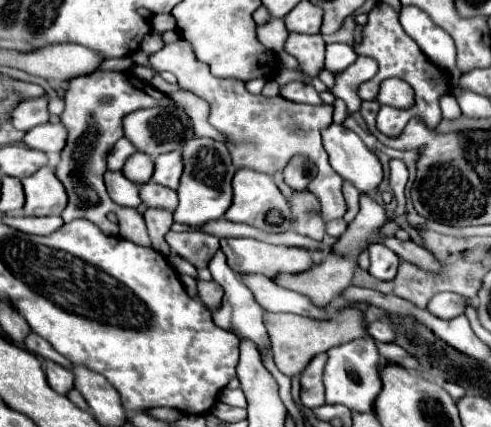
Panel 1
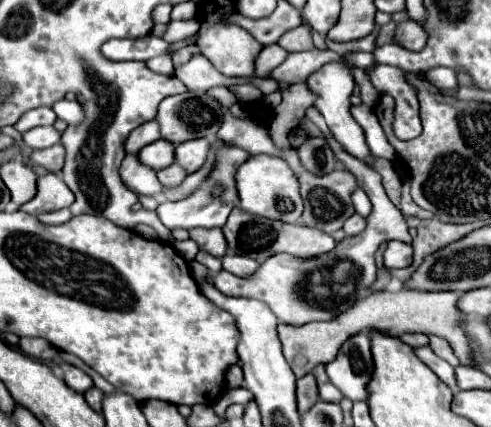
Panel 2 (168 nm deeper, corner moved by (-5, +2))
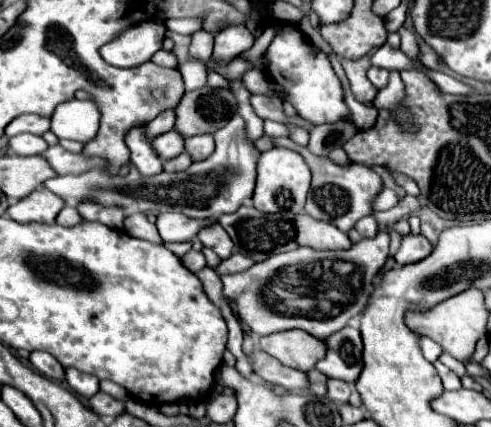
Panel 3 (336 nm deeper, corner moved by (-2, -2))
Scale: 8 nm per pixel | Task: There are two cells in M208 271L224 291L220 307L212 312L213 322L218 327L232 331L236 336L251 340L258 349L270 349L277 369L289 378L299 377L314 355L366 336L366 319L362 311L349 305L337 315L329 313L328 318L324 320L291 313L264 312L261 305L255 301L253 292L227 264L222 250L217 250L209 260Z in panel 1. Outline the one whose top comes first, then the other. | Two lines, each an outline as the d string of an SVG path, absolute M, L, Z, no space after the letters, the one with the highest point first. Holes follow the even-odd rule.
M217 250L209 260L208 271L211 272L213 280L216 281L224 291L220 307L212 312L213 322L215 322L218 327L232 331L236 336L251 340L258 349L269 349L270 342L262 318L264 309L255 301L253 292L247 288L247 285L243 284L240 276L236 276L230 265L227 264L226 256L222 253L222 250Z
M347 305L337 315L329 313L327 319L318 320L291 313L263 312L263 324L266 326L270 342L270 352L277 369L289 378L299 377L306 369L311 358L348 341L366 336L366 319L361 310Z

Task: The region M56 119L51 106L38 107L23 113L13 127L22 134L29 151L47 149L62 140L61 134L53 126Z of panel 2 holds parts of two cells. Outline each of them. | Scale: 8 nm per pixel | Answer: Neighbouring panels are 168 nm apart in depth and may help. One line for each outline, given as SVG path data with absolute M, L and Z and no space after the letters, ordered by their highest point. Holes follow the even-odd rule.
M51 106L38 107L23 113L13 127L18 133L23 134L34 127L53 126L56 119L57 115Z
M54 126L34 127L22 134L25 146L29 151L37 149L47 149L60 143L62 140L61 134Z

